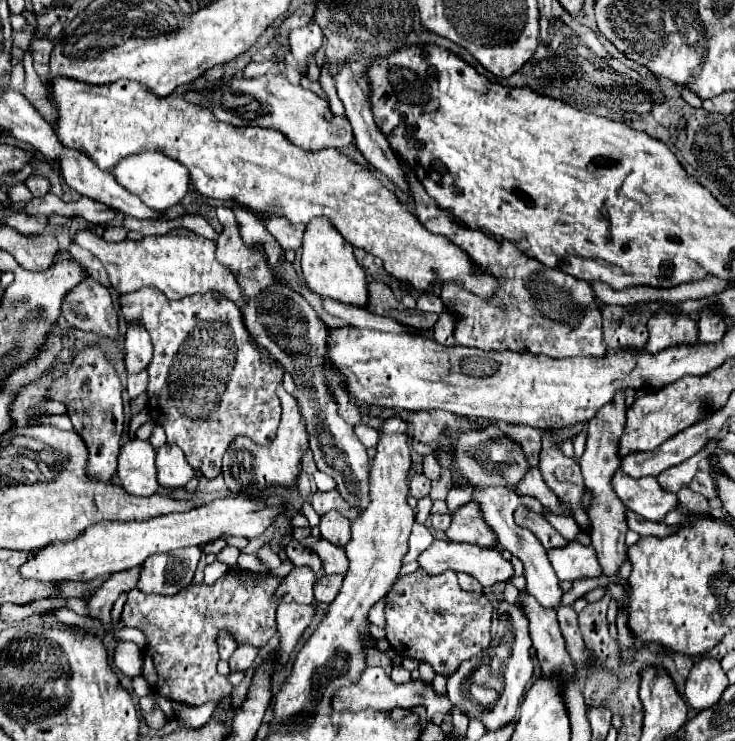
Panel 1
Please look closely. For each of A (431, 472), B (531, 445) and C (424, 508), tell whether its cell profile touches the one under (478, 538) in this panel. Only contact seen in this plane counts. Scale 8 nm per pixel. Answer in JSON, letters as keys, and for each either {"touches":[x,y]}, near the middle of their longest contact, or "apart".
{"A":"apart","B":"apart","C":"apart"}

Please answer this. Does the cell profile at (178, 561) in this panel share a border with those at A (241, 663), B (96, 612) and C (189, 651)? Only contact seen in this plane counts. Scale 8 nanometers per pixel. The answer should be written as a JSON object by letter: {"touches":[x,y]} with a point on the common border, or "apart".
{"A":"apart","B":{"touches":[138,577]},"C":{"touches":[162,595]}}

